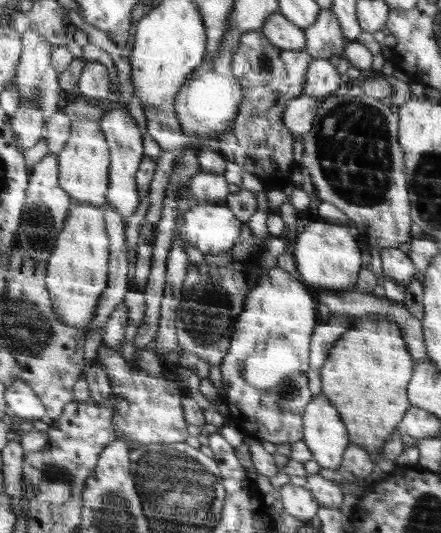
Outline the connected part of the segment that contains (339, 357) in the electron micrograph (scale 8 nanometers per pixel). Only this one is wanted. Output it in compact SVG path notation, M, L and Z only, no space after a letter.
M364 315L354 318L351 324L349 332L335 341L320 368L322 394L341 408L340 416L347 426L351 444L367 449L376 465L388 474L396 462L385 459L380 453L412 406L408 400L408 384L416 363L395 321Z

